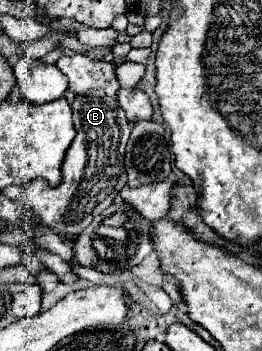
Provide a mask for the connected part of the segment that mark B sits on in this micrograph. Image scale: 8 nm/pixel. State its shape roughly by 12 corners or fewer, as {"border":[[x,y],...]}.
{"border":[[75,96],[63,182],[29,184],[39,222],[75,244],[127,182],[131,124]]}

